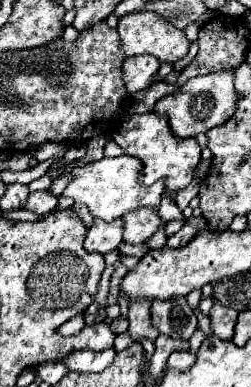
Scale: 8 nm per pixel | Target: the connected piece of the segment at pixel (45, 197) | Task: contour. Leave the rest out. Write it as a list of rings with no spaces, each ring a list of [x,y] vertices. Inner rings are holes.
[[[35,191],[35,193],[29,193],[25,209],[37,215],[47,215],[55,209],[55,205],[57,205],[57,197],[51,191]]]

